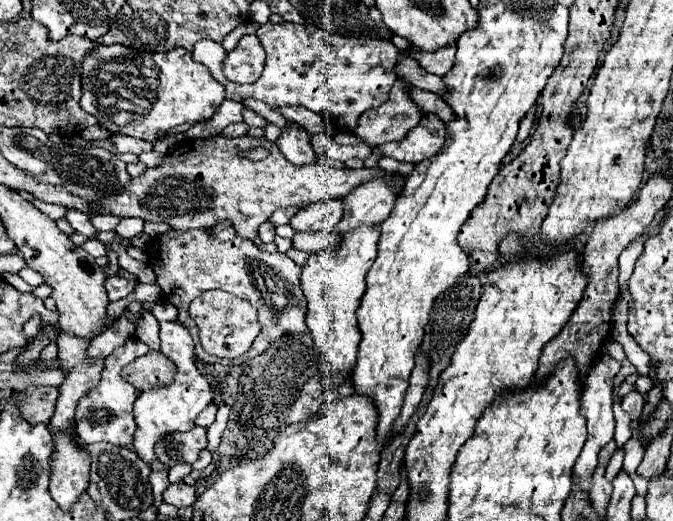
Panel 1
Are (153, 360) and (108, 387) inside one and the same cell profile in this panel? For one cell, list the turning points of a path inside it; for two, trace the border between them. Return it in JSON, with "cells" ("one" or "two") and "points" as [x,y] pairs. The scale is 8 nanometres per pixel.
{"cells":"two","points":[[137,390],[132,384],[129,384],[122,378],[121,371],[150,350]]}

